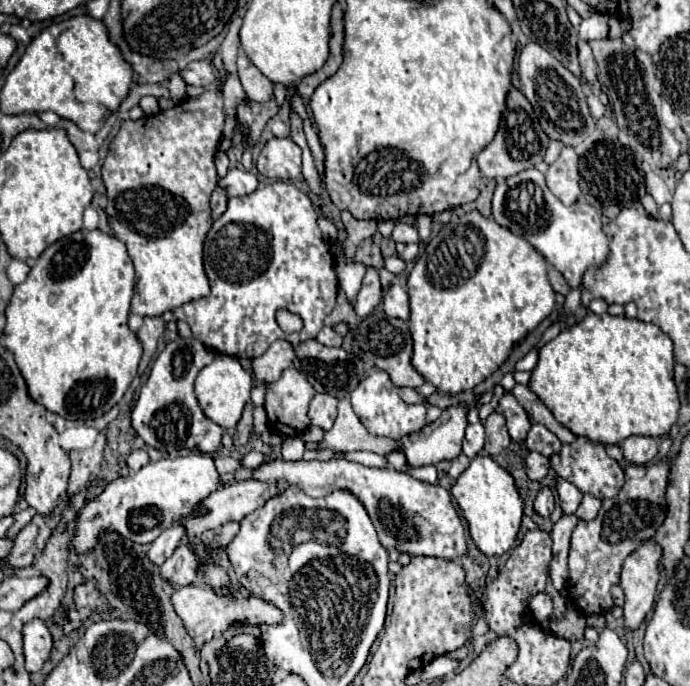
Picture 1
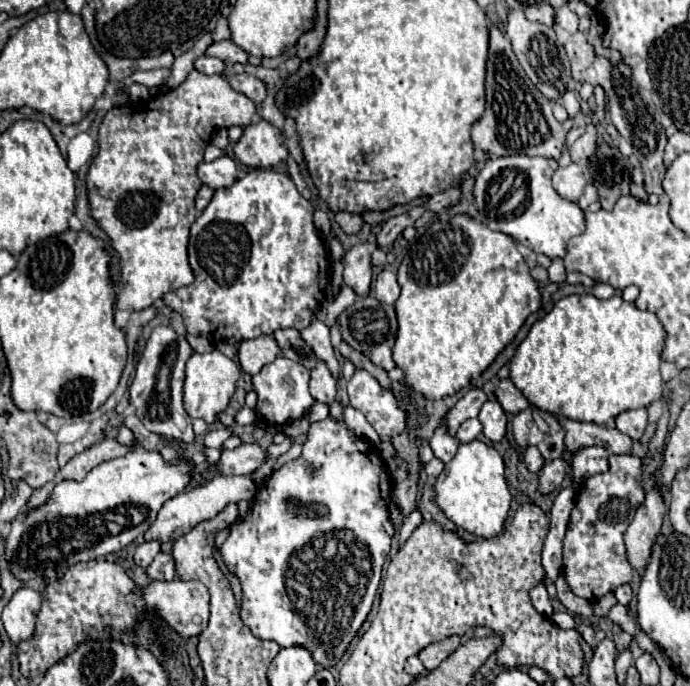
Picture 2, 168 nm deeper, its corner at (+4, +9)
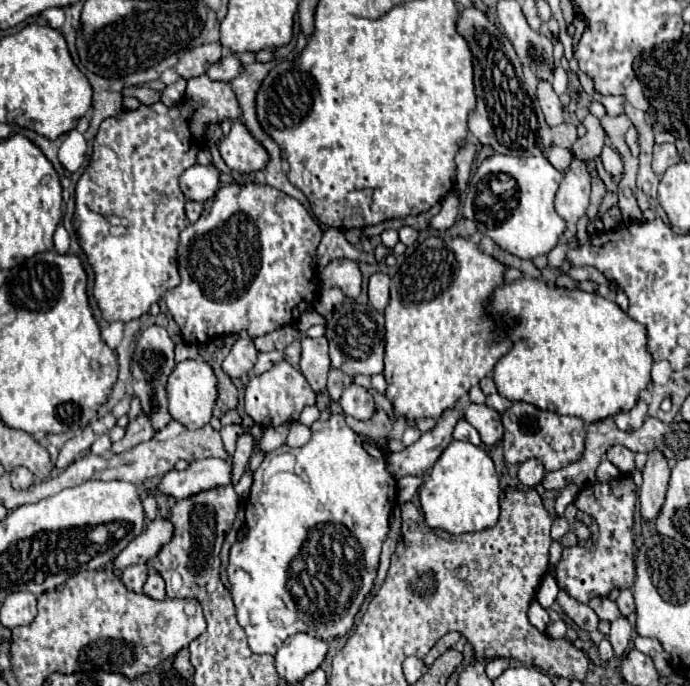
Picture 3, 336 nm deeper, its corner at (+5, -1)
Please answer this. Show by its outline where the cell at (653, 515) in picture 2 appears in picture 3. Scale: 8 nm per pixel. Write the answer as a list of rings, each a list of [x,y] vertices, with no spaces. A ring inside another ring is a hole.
[[[654,449],[648,453],[648,461],[642,469],[642,487],[640,487],[640,513],[644,519],[656,519],[660,513],[660,507],[664,505],[668,479],[670,479],[670,467],[660,449]]]

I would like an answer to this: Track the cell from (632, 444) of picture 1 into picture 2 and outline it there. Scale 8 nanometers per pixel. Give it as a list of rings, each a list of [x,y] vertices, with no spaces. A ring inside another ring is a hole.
[[[633,409],[621,413],[621,417],[615,419],[615,425],[621,433],[631,437],[633,441],[639,441],[647,427],[647,409]]]

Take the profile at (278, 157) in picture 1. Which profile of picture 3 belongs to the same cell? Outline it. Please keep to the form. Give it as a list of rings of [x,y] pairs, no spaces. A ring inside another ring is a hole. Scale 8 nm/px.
[[[240,119],[232,121],[230,133],[220,141],[220,155],[236,173],[254,173],[270,161],[268,151],[250,135]]]

